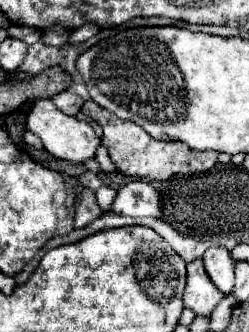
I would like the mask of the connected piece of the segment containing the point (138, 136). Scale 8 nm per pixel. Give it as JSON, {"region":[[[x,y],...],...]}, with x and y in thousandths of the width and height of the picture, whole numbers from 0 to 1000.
{"region":[[[373,301],[341,307],[325,337],[406,373],[414,440],[430,446],[446,482],[470,494],[478,518],[494,518],[510,530],[582,536],[582,542],[614,542],[614,548],[663,548],[703,524],[735,524],[735,530],[807,524],[807,518],[847,512],[871,494],[871,458],[855,458],[855,452],[799,458],[799,452],[767,452],[751,434],[727,434],[727,428],[622,422],[566,380],[510,367],[510,361],[478,361],[470,349],[454,349],[446,337],[430,337],[398,313],[382,313]]]}

